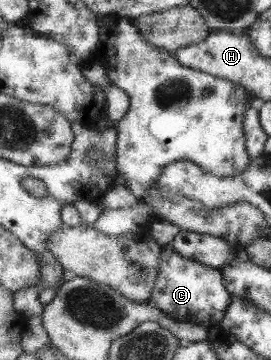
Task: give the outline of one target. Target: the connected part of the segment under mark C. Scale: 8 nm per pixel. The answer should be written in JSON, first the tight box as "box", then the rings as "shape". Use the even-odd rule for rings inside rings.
{"box":[148,244,232,327],"shape":[[[171,244],[162,247],[159,274],[148,302],[151,307],[158,308],[164,315],[176,321],[211,327],[218,326],[223,320],[231,299],[232,295],[227,291],[219,270],[179,256]]]}

